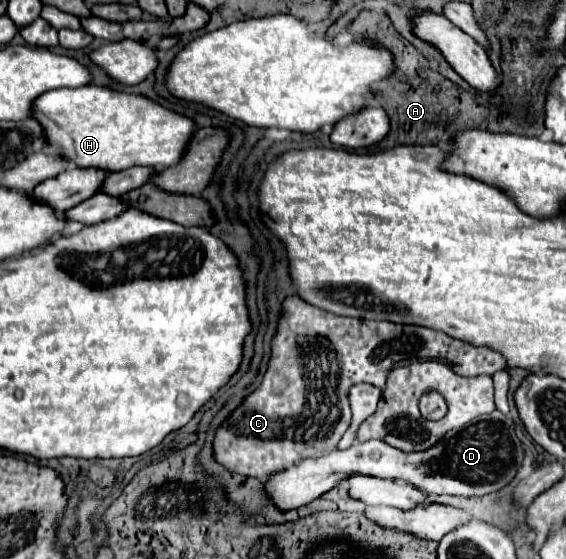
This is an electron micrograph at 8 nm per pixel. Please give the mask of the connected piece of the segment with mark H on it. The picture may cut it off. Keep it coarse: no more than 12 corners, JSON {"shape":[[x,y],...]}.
{"shape":[[98,86],[48,90],[32,116],[62,158],[172,166],[190,118]]}

